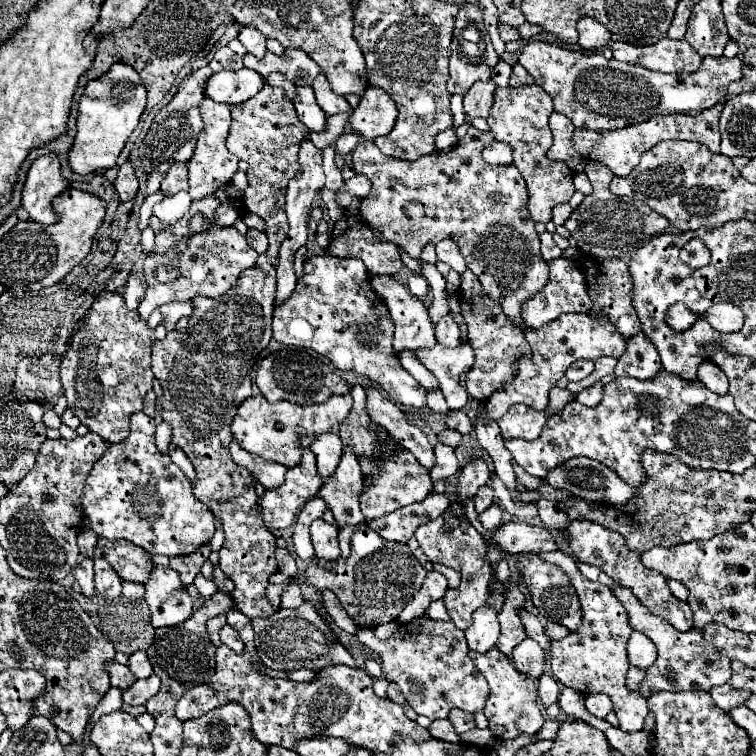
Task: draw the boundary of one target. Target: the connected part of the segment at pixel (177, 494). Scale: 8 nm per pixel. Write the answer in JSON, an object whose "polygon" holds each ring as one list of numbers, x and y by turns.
{"polygon":[[136,412,130,416,130,436,120,444,110,444,106,456,98,460,98,466,92,468,86,488,82,494,84,514,90,520,90,528,108,540,128,540,136,546,144,548,150,554,164,556,188,556,194,554,200,546,210,542,216,532,214,514,192,496,192,482,186,474,170,460,168,454,160,452,154,442,156,420,146,416,144,412]]}

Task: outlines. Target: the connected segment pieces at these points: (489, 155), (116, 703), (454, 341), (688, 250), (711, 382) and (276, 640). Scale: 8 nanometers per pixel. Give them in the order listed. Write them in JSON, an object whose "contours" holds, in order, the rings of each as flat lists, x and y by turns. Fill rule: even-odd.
{"contours":[[[494,140,490,146,484,148,482,154,488,164,510,164,512,162,512,148,506,142]],[[110,688,104,698,100,700,100,704,96,706,96,710,92,712,90,716,90,724,94,724,102,714,108,714,108,712,114,712,114,710,120,710,122,708,122,690,118,688]],[[444,316,438,326,436,326,436,340,442,344,442,346,448,346,448,348,454,348,460,344,460,330,458,330,458,324,452,320,452,316]],[[694,238,682,248,682,262,692,268,702,268,710,264,710,250,700,240]],[[704,360,700,366,698,366,698,380,712,392,716,394,726,394,728,392,728,380,726,380,726,374,710,360]],[[304,602,296,610,280,608,270,620,254,618,252,628,256,632,256,648,260,660,272,668,272,670,298,670,298,668,310,668,310,670,322,670,332,664,344,664,344,666,356,666,350,652,336,642,334,634,330,632,328,624,320,618,316,608,310,602]]]}

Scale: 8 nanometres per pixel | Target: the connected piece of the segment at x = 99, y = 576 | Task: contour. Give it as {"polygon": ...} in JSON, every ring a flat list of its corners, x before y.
{"polygon":[[94,558,96,592,106,598,118,598,122,592,122,580,104,558]]}

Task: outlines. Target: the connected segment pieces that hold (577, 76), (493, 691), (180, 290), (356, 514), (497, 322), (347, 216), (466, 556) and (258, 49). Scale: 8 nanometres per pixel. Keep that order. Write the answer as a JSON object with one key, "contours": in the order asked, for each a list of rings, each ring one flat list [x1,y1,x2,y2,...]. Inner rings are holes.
{"contours":[[[528,42,518,56,518,62,528,70,528,74,542,86,554,100,554,110,572,120,576,128,590,130,618,130,630,124,644,122,656,114,696,114,708,110,726,100,728,84,742,76,742,54,734,58,726,56,706,56,702,58,702,66,692,74,662,74,634,64,622,64,618,60,606,60,598,52,572,52,558,44,548,42]],[[496,646,484,654,476,654,470,650,468,656,476,664,476,668,486,676,488,686,490,686,490,696,488,696,482,712,486,714,486,718,490,722,488,728,494,734,494,738,512,740,520,734,536,734,542,728,544,718,542,718,542,712,538,706,538,694,536,694,534,680,528,676,522,676,514,668,512,660,506,654,502,654]],[[188,212,174,226,176,240,186,240,188,242,188,250,186,252,180,255,175,254,174,245,167,254,159,255,152,252,144,260,144,276,146,282,148,282,148,288,146,288,146,298,138,306,138,314,144,320,152,314,154,308,158,308,158,306,162,306,166,302,182,302,182,300,190,300,194,296,210,296,210,298,222,296,226,290,230,290,236,284,236,280,242,274,242,270,252,268,256,264,256,260,258,260,258,254,248,244,244,244,242,234,238,234,234,226,212,228,206,234,190,234,188,232,188,224,190,224,192,216,194,214],[162,265,176,266,180,270,180,276,174,282,160,284,154,278,154,272,156,272,158,266]],[[346,446,336,472,318,492,318,496,328,502,328,508,338,520,338,528,364,522,358,502,358,488,362,488,362,470,356,460,356,454,352,452,352,448]],[[466,270,460,274,460,290,458,296,464,306,460,306,460,314,464,316,464,322,468,326,468,342,474,350,474,366,466,372,466,390,474,400,488,400,492,392,496,392,506,380,514,376,514,360,522,354,530,354,530,348,526,344,524,332,520,328,514,328,510,320,502,316,502,308,494,304,494,300,486,298,482,292,482,286,478,284,478,278]],[[356,174,350,180,344,180,344,186,340,190,336,190,336,202,340,206,342,214,334,222,332,238,330,238,330,244,326,246,326,252,330,252,332,256,338,256,338,258,358,258,358,260,362,260,372,276,376,276,376,274,394,276,404,266,398,246,394,246,390,242,376,240,370,226,360,216,360,198,368,196,368,192,370,192,370,180,362,174]],[[440,516,438,520,432,520,428,524,422,524,422,528,416,530,416,540,420,544,420,548,424,550,424,554,428,556,430,562,440,562,444,566,450,566,454,570,458,570,462,574,462,582,458,588,450,588,446,594,444,594,444,606,450,614,450,620,460,628,464,630,466,626,470,626,470,620,472,620,472,612,480,606,484,606,488,602,488,584,492,580,492,568,490,564,486,564,484,560,484,554,486,554,486,542,484,538,476,532,476,528,468,522,468,520,462,520,462,524,452,530,450,534,444,532,442,528,442,518]],[[244,26,238,34,238,40,246,46,246,50,254,56,264,56,266,52,266,38,262,32,258,32,254,26]]]}

